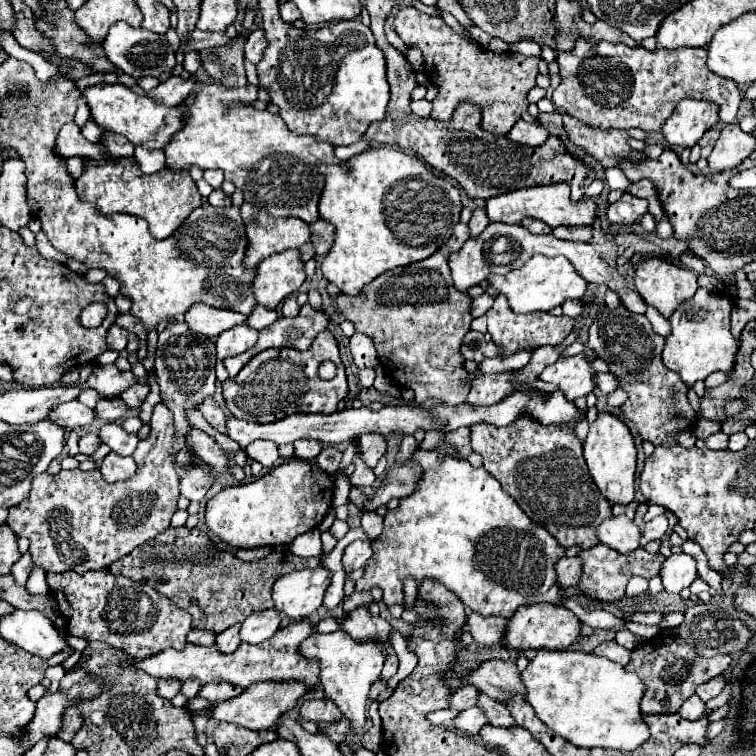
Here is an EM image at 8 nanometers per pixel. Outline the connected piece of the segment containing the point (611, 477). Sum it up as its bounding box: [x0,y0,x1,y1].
[584,413,636,505]

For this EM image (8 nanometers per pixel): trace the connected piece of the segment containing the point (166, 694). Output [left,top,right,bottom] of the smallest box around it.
[158,679,180,699]

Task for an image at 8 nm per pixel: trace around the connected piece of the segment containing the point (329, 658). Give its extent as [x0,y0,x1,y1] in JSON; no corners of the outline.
[300,629,384,735]

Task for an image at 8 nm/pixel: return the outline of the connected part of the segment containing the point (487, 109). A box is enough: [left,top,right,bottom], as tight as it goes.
[394,7,540,135]

